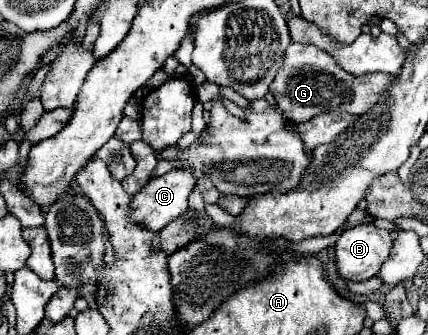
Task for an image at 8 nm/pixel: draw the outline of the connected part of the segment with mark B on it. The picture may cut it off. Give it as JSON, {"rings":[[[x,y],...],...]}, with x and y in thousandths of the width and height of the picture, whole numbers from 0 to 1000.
{"rings":[[[843,669],[815,687],[801,687],[792,716],[783,722],[783,788],[801,830],[843,842],[867,824],[876,824],[895,788],[895,776],[909,764],[909,746],[918,734],[918,710],[904,687],[886,687],[871,669]]]}

